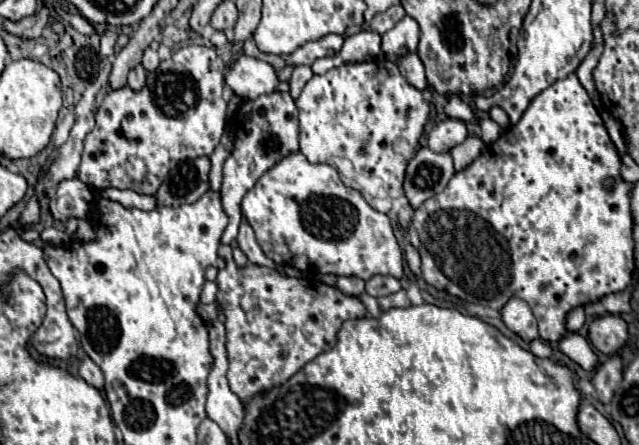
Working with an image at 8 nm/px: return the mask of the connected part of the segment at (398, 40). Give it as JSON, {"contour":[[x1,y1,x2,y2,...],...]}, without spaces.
{"contour":[[404,16,392,30,382,34,382,52,384,52,384,56,390,62,396,62,400,56,404,56,408,52,416,52,418,34,420,34,418,24,410,16]]}

